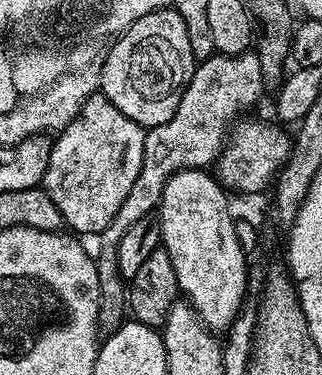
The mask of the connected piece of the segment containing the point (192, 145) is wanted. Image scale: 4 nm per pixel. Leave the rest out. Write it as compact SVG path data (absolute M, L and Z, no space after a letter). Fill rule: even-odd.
M253 51L242 52L239 56L209 56L195 67L194 77L180 98L180 106L176 106L176 114L172 114L167 124L147 131L144 162L136 183L132 185L132 190L128 190L124 206L116 210L112 222L100 234L102 249L96 252L96 263L100 278L98 322L103 329L117 328L128 304L128 288L116 266L117 244L120 238L124 238L124 230L128 230L128 226L134 225L139 218L151 215L161 205L162 191L169 176L184 168L206 170L217 161L228 139L228 129L239 119L238 111L252 107L261 98L262 88L264 81L260 62Z

